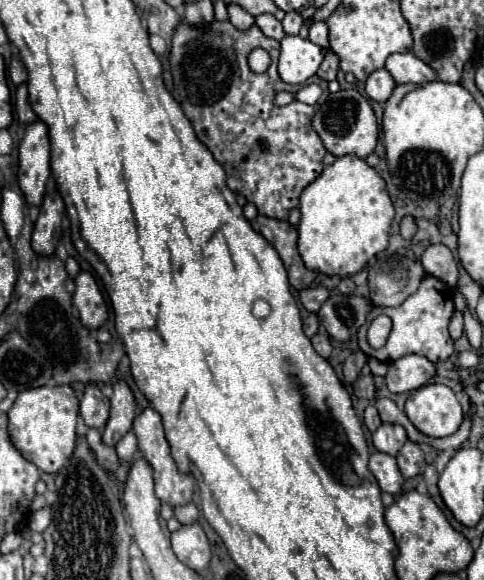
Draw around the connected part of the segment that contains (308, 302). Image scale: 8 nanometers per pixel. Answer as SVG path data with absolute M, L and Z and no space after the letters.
M305 288L305 290L301 290L299 300L305 310L315 314L315 312L319 312L319 306L323 306L323 302L327 300L327 290L325 288Z

